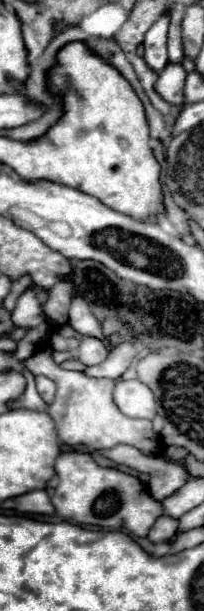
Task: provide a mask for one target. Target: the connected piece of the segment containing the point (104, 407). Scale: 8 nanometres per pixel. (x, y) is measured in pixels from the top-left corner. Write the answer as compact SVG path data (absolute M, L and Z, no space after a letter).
M41 349L33 357L21 361L33 375L51 377L57 383L55 401L49 405L49 415L55 421L57 435L67 445L87 445L93 449L109 449L117 443L127 443L143 451L145 455L159 455L163 451L163 439L153 431L151 421L131 419L119 411L113 403L113 385L111 379L95 379L87 377L81 371L61 369L51 359L51 349Z

